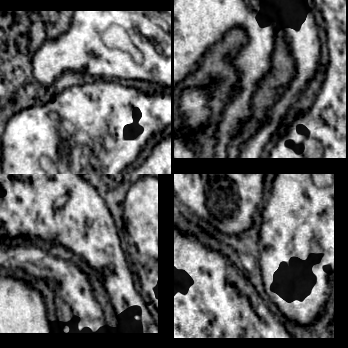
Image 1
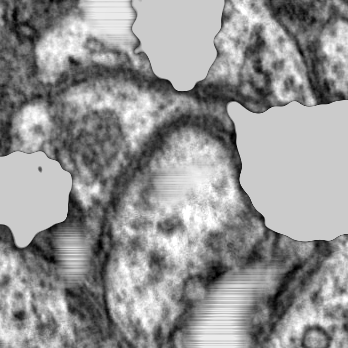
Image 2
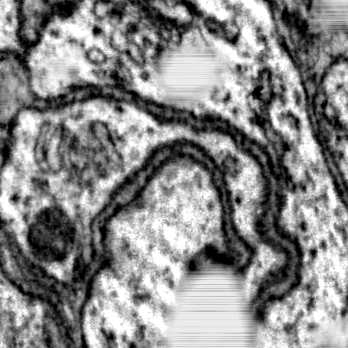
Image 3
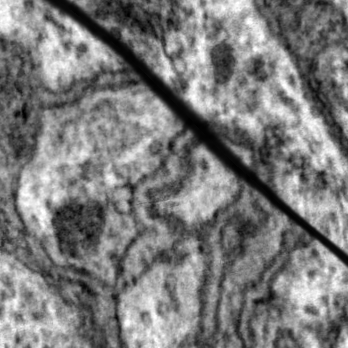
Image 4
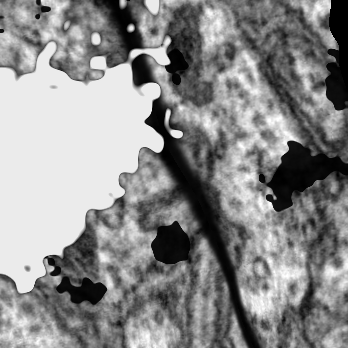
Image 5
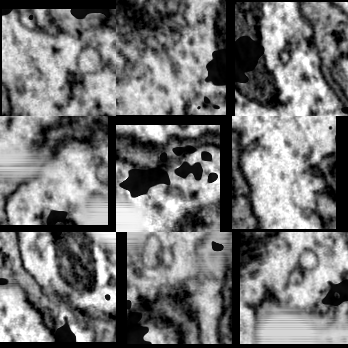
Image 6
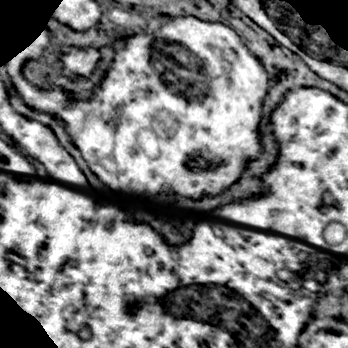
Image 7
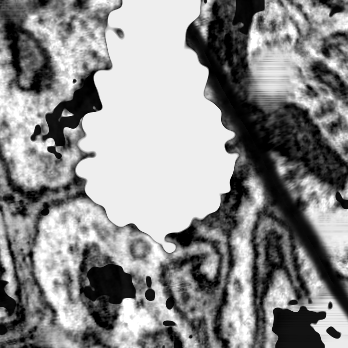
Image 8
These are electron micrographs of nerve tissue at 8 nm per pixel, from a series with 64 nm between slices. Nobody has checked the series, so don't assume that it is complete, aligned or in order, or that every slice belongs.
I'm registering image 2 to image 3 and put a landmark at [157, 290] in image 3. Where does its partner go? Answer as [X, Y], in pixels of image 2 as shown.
[179, 272]

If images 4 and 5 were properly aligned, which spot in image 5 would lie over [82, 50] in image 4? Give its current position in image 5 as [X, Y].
[65, 65]

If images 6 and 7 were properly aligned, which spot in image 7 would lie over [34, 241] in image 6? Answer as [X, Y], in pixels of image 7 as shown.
[232, 56]

